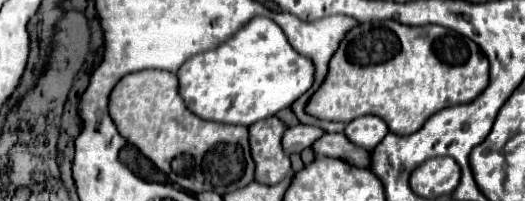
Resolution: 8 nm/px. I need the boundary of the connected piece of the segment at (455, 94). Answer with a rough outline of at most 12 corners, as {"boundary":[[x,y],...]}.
{"boundary":[[354,27],[306,111],[392,133],[470,103],[480,47],[446,27]]}

